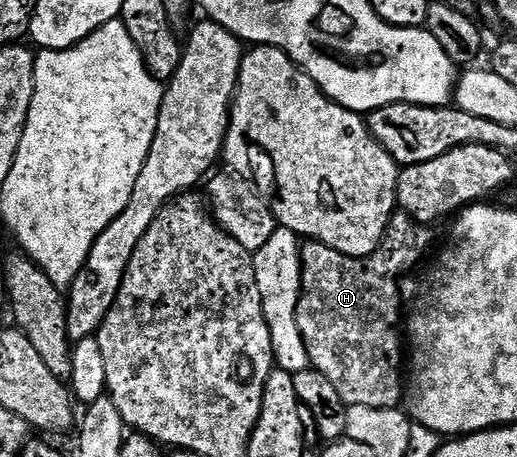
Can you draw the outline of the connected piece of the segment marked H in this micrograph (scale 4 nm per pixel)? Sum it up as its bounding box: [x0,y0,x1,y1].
[297,212,434,409]

